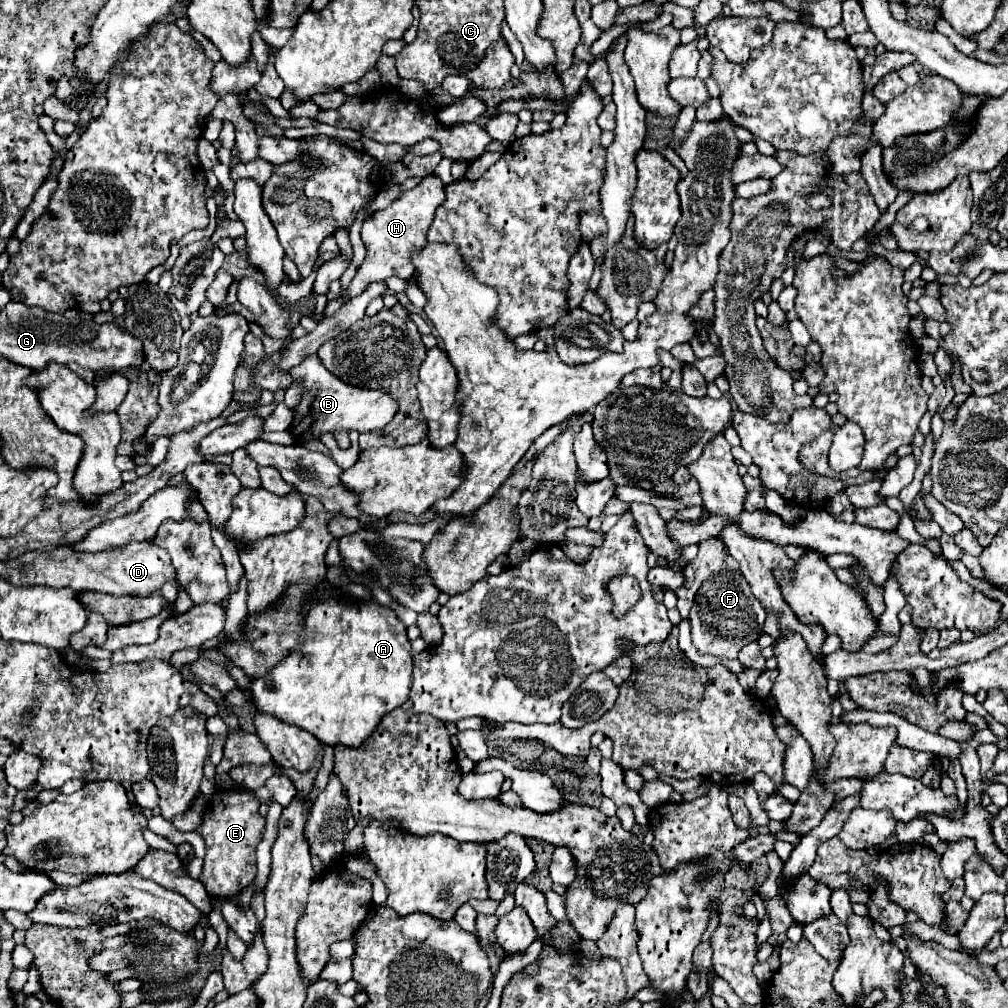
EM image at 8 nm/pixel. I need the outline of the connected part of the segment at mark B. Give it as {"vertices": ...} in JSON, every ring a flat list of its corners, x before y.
{"vertices":[[316,354,306,356,294,370,290,370,290,376,296,384,300,384,302,398,300,404,294,408,294,422,288,428,290,436,296,442,320,442,320,436,324,432,368,432,368,430,382,430,396,414,398,404,388,396,380,394,378,390,360,390,354,386,344,384,334,374,330,374,320,358]]}

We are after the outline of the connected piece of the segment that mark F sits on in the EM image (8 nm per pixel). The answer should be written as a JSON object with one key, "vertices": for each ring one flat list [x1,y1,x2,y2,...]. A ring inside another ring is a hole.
{"vertices":[[720,570,718,574,714,574,714,578,708,578,696,594,694,606,690,610,692,642,700,654,734,660,744,644,758,640,764,620,766,610,750,592,748,582,738,572]]}

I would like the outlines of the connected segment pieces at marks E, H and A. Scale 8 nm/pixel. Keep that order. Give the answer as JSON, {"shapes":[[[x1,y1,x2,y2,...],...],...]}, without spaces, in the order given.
{"shapes":[[[218,790,212,800,212,808,204,814,204,820,198,828,206,842,206,858,200,882,206,886,206,892,216,898,232,898,242,892,256,876,256,844,262,838,264,818,258,812,258,798,248,790]],[[428,176,412,188,404,192,398,200,394,200,388,208,370,214,362,226,362,242,366,246,366,258,360,264,356,276,352,278,350,286,342,292,342,296,358,296,370,282,384,282,392,276,396,278,410,278,414,274,414,264,410,262,410,254,426,244,426,230,432,224,434,210,444,202,444,184,438,176]],[[348,596,346,600,342,598,332,598,320,604,314,604,308,610,306,616,306,630,302,632,304,640,302,646,298,650,292,650,288,658,284,658,274,670,270,670,264,678,258,678,252,682,252,696,254,696,254,704,256,710,262,714,272,714,278,720,298,726,298,728,306,728,310,734,318,736,318,740,322,744,328,746,336,746,336,744,344,744,344,746,360,746,362,742,366,742,366,738,370,738,370,734,374,734,374,726,378,726,378,722,384,718,384,714,388,714,390,710,394,710,396,706,402,706,402,702,408,700,408,692,410,692,410,678,412,678,412,654,410,654,410,640,406,636,406,626,398,620,396,612,392,608,380,606,374,600,358,600]]]}

